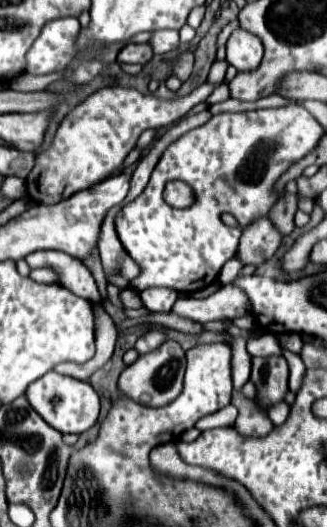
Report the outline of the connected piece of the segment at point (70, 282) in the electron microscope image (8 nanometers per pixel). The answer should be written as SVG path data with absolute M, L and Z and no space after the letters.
M35 251L33 255L27 255L25 261L29 263L29 267L53 269L61 279L61 285L73 291L75 295L81 295L95 305L103 301L91 271L79 259L73 259L61 251Z

